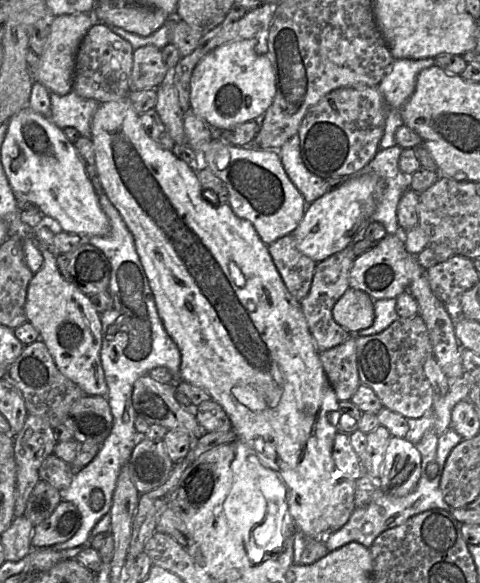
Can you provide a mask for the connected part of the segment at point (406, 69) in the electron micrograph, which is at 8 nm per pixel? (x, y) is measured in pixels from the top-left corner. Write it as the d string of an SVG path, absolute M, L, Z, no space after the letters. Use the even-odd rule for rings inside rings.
M434 58L394 59L389 71L378 84L377 88L387 104L384 133L379 143L380 149L397 145L395 132L403 125L400 110L414 93L420 71L433 66L434 63Z

